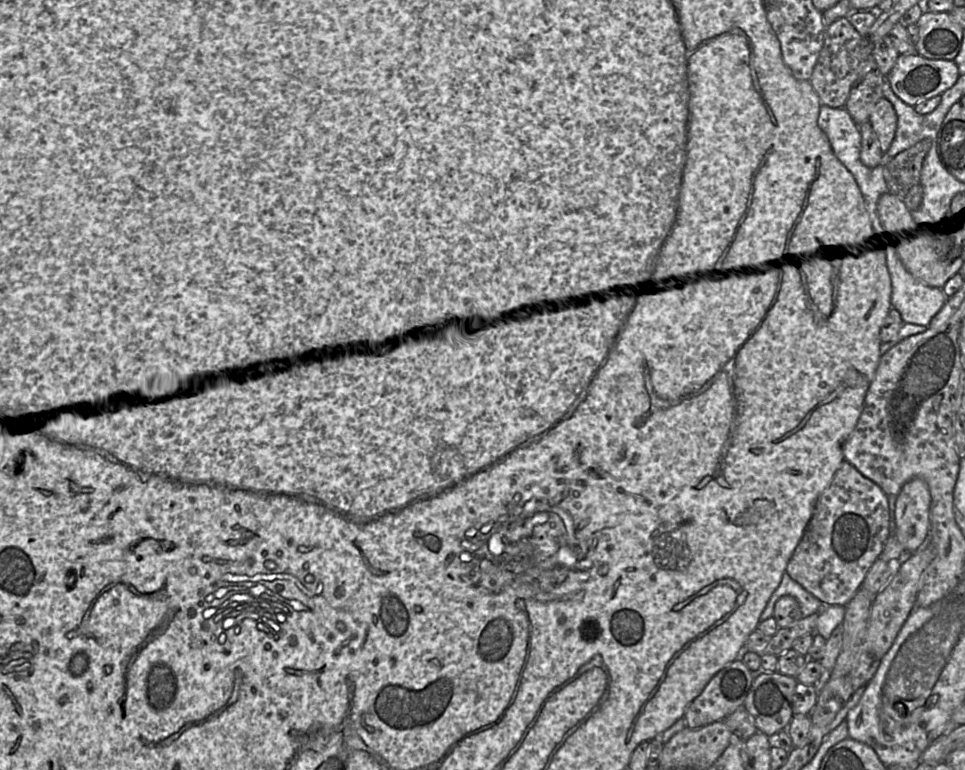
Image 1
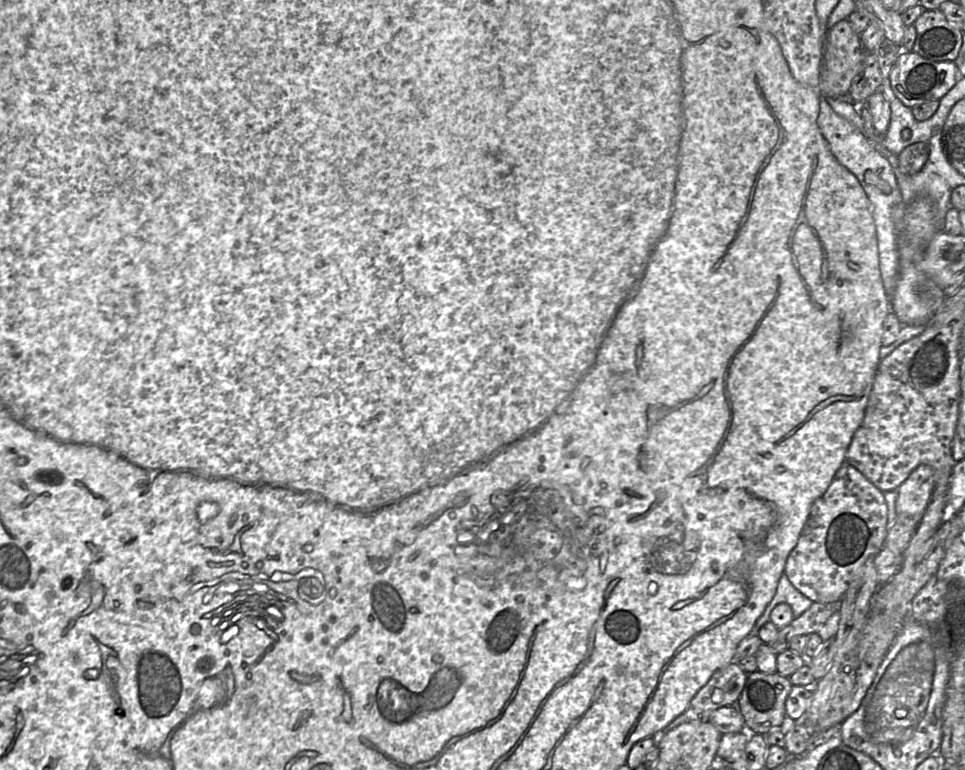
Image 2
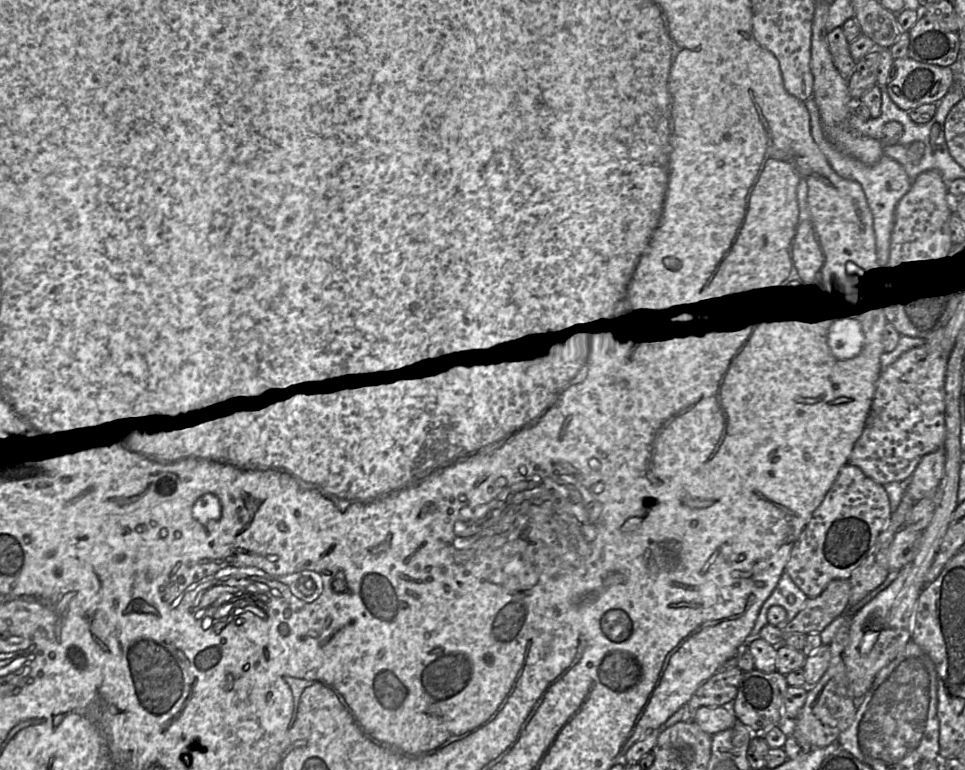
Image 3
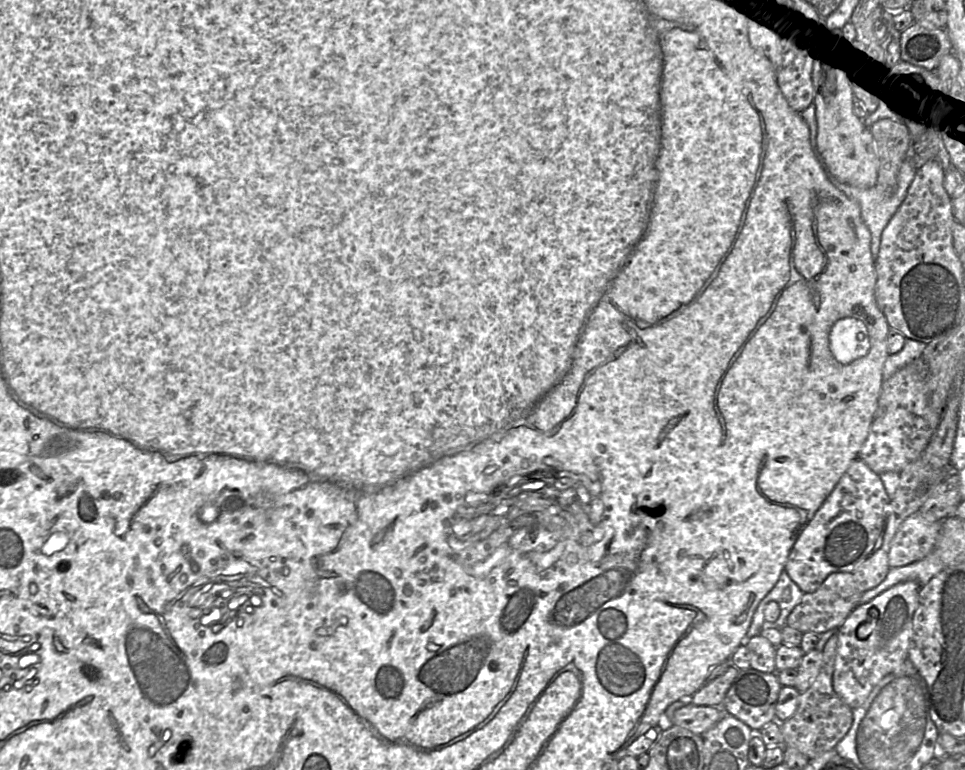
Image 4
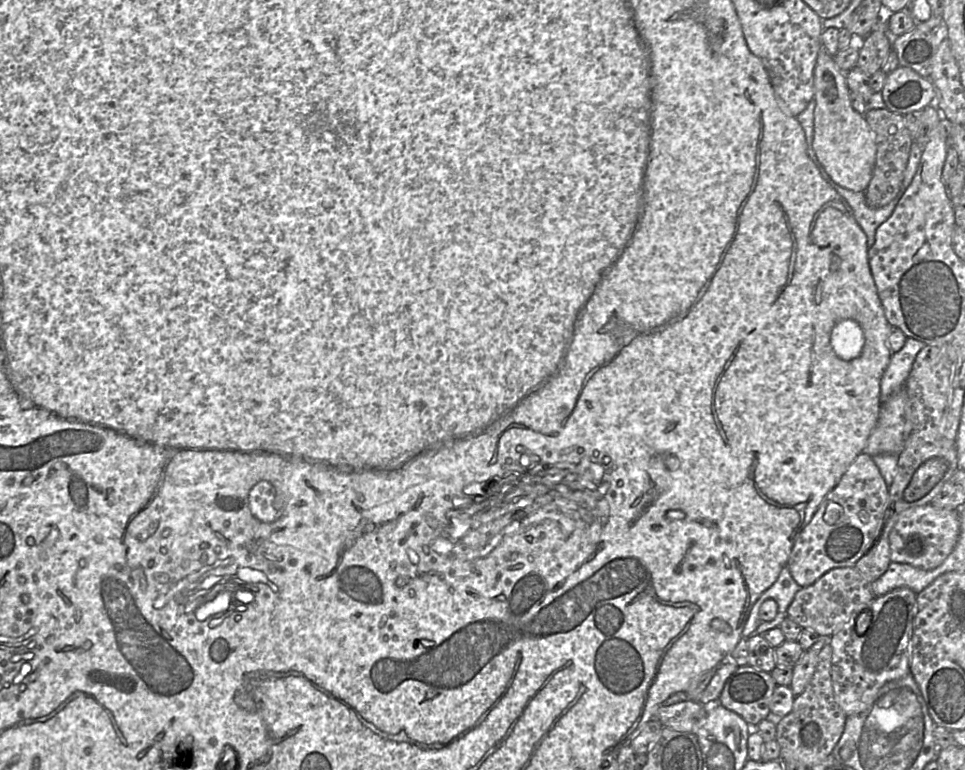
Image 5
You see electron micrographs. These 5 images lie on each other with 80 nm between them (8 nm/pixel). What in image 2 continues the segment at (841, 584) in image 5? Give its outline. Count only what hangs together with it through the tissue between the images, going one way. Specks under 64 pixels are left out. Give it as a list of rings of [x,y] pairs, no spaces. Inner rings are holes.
[[[841,601],[832,603],[813,602],[801,616],[778,631],[778,638],[774,643],[767,645],[778,655],[789,649],[789,643],[795,636],[817,633],[825,622],[840,609]]]

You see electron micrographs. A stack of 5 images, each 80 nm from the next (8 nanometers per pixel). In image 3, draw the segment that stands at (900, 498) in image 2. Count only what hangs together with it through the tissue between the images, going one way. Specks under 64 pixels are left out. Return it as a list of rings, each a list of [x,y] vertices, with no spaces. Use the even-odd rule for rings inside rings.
[[[944,446],[922,457],[911,478],[905,483],[905,491],[916,501],[933,495],[944,473],[946,451]]]

